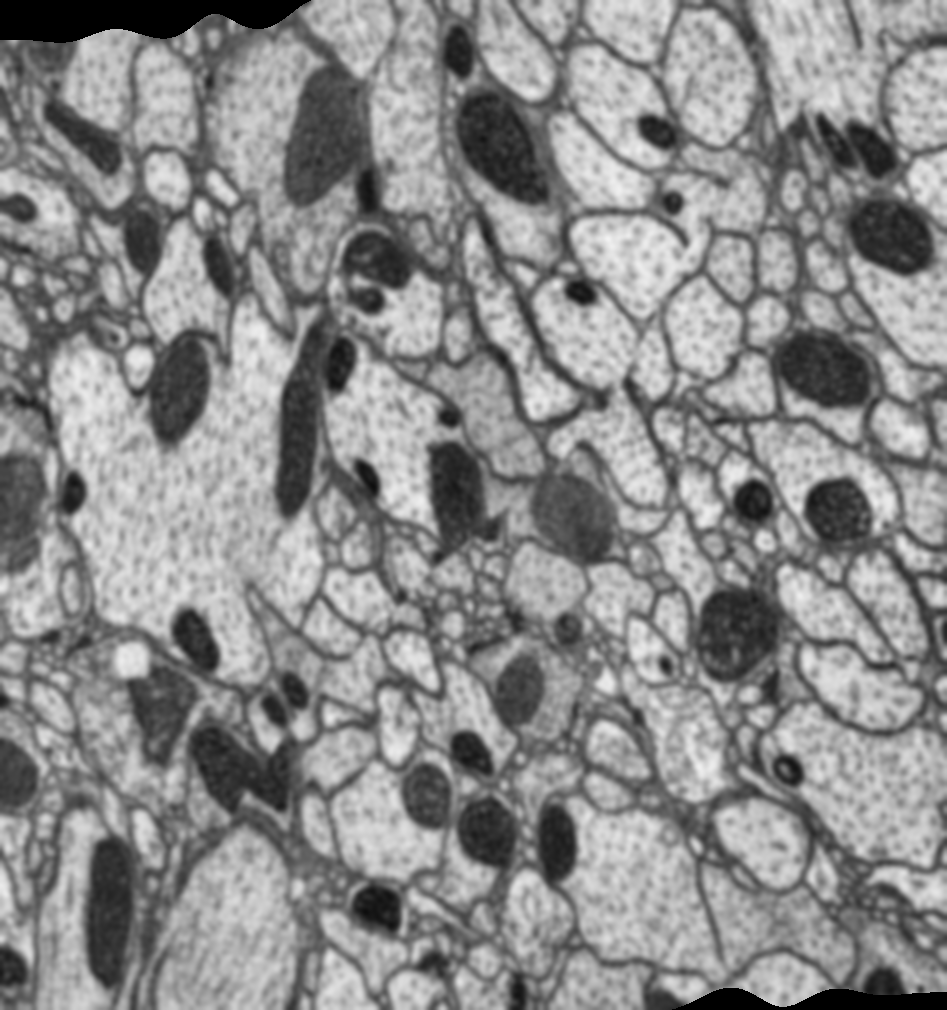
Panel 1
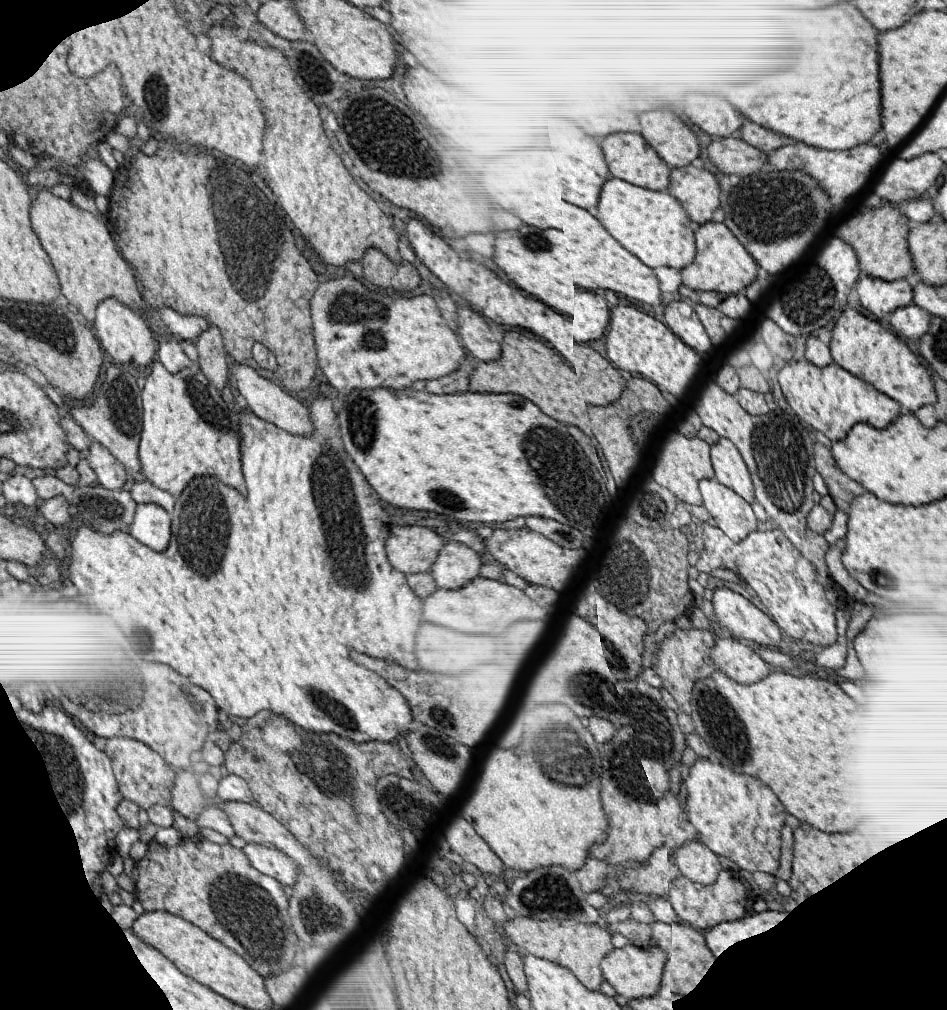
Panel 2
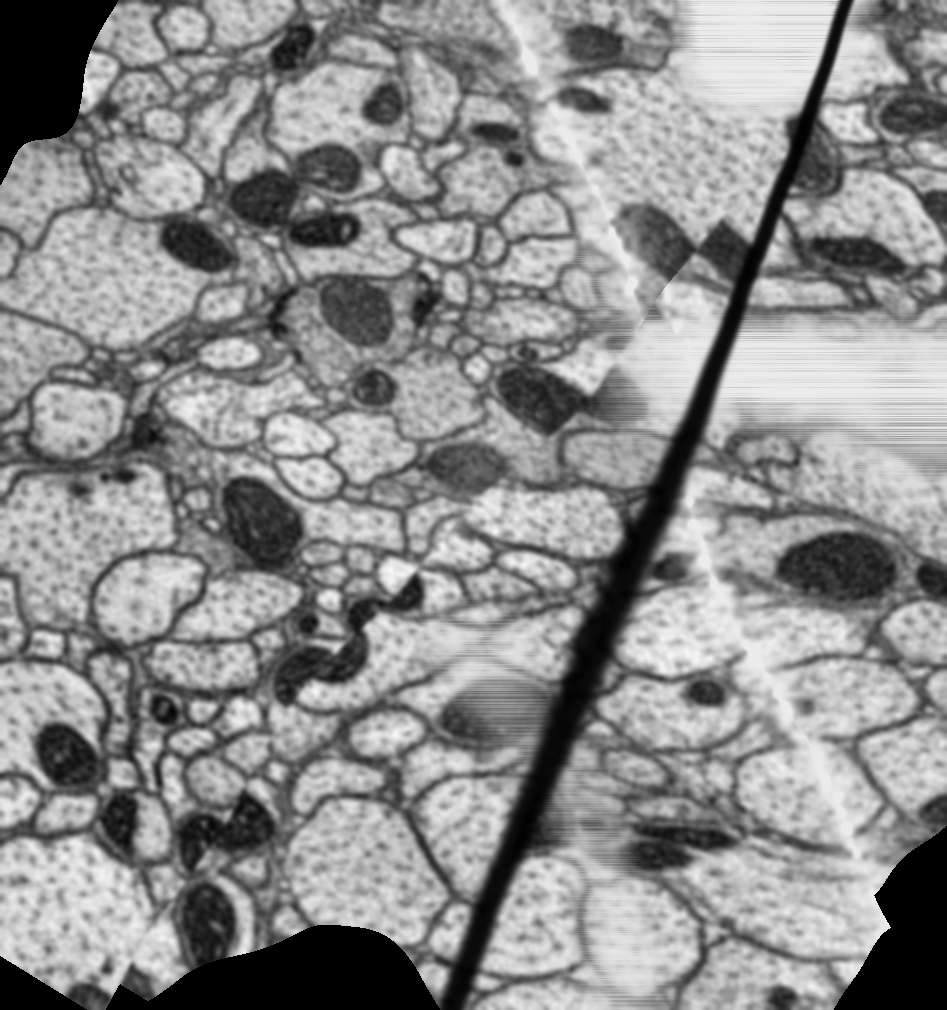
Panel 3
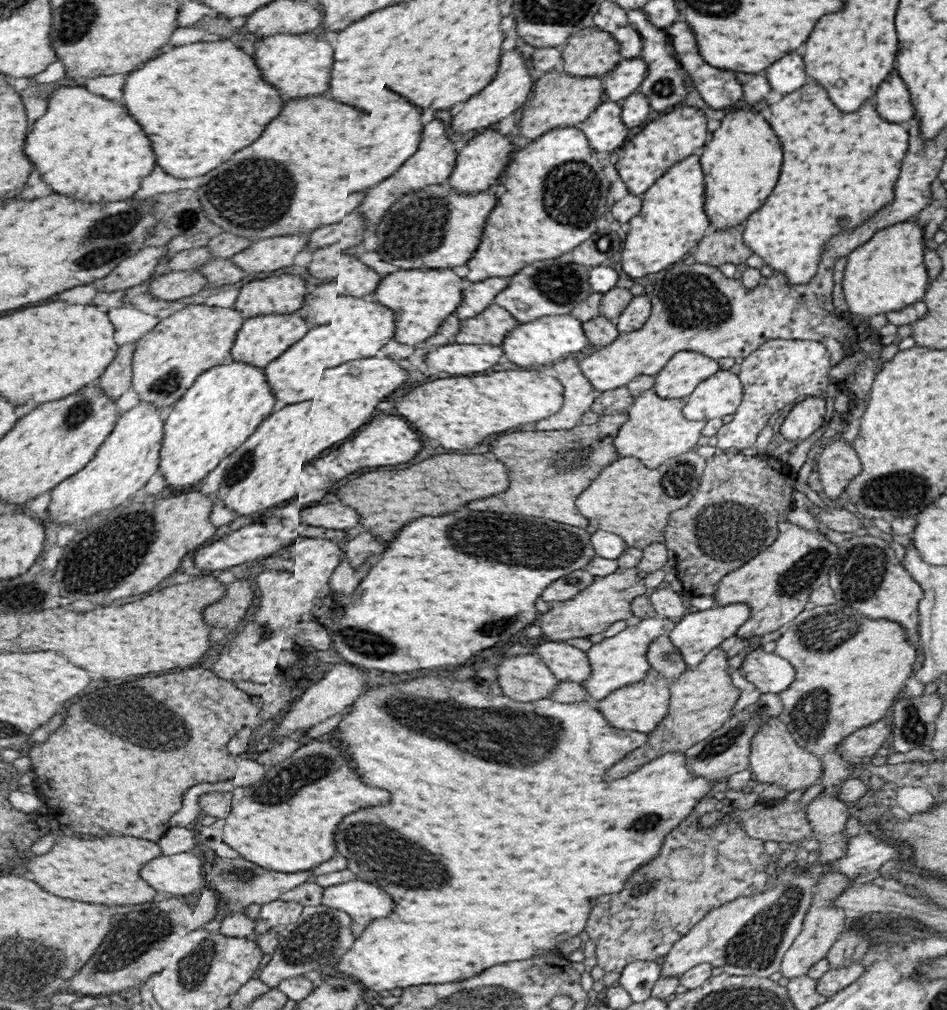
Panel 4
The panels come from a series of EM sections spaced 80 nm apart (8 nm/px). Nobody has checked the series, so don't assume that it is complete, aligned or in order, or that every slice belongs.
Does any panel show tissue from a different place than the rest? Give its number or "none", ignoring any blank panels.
none

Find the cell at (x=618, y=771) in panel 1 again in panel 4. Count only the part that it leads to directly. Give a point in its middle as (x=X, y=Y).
(x=802, y=422)

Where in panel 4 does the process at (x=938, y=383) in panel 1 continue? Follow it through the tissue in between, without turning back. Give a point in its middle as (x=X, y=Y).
(x=435, y=163)

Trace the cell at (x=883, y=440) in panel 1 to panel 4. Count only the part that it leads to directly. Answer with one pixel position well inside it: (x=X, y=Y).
(x=486, y=158)

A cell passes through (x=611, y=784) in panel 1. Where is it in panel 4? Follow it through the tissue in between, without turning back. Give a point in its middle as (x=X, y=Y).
(x=837, y=462)

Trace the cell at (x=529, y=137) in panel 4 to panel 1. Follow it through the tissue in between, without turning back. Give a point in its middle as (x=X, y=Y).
(x=925, y=494)

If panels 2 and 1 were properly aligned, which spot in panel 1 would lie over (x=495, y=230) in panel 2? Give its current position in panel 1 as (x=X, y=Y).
(x=544, y=265)

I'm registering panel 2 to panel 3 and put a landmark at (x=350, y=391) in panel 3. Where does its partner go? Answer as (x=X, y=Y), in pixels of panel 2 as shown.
(x=670, y=514)

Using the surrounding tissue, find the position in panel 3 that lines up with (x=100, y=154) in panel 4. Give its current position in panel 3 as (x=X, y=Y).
(x=645, y=921)

